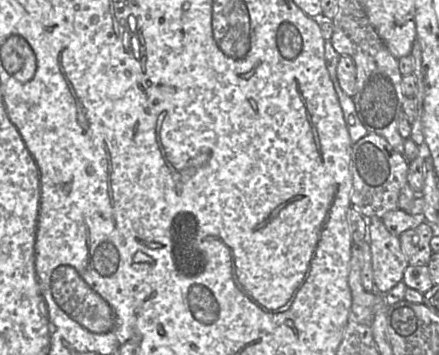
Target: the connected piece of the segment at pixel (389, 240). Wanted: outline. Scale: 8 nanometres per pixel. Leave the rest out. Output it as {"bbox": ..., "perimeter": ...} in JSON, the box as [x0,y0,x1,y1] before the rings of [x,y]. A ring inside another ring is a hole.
{"bbox":[366,218,409,293],"perimeter":[[[381,218],[366,219],[374,284],[379,292],[386,293],[402,281],[409,262],[401,250],[399,237],[387,230]]]}

